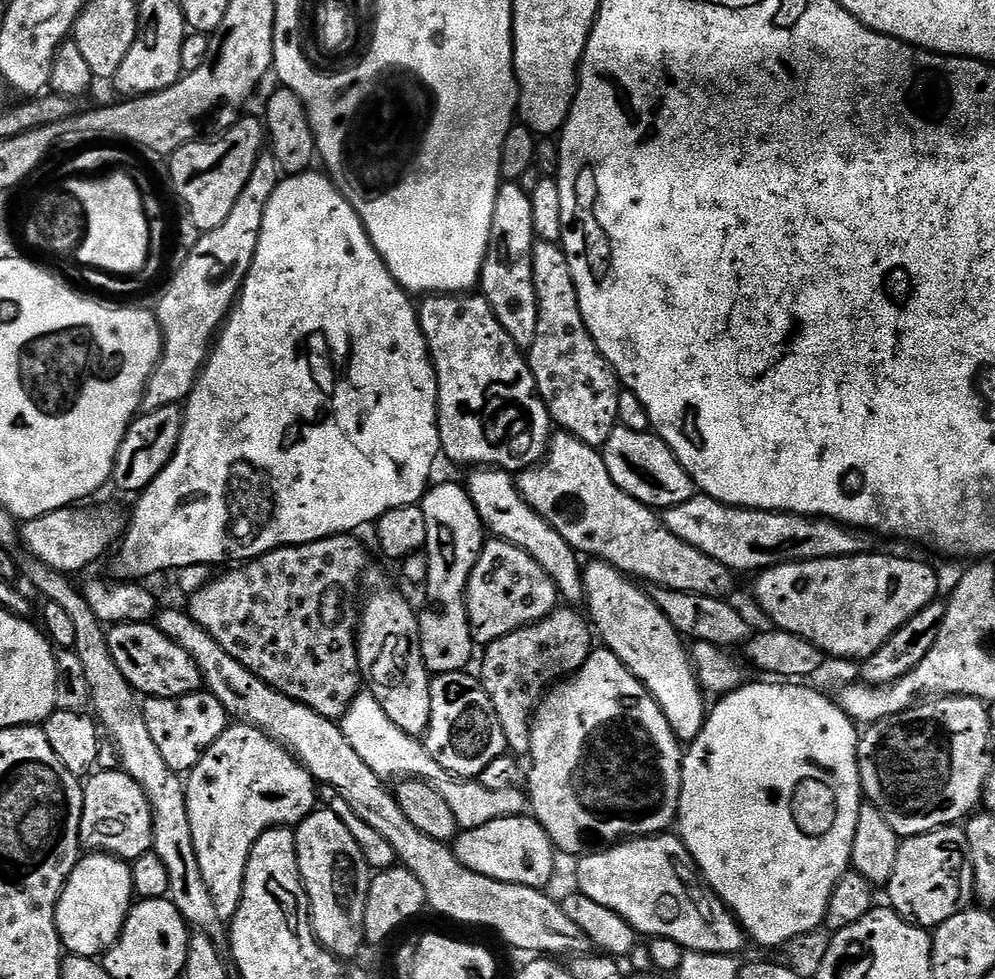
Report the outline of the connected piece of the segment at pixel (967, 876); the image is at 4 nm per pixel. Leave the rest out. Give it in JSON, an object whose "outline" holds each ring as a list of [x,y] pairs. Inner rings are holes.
{"outline":[[[949,826],[901,839],[894,874],[890,874],[886,891],[887,903],[904,920],[925,930],[934,930],[946,922],[946,918],[954,918],[954,914],[969,907],[975,890],[968,833],[963,827]]]}

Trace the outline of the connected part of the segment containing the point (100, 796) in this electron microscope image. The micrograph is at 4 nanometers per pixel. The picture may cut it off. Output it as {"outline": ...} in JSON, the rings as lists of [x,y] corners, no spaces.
{"outline":[[[122,770],[95,771],[84,784],[79,838],[83,849],[106,852],[125,862],[152,851],[152,807],[142,786]]]}

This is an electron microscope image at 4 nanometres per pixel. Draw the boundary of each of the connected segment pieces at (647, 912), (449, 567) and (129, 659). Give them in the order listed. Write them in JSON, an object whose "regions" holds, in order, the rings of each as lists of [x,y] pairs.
{"regions":[[[[657,834],[629,838],[611,846],[601,847],[599,850],[589,851],[579,857],[578,863],[580,865],[576,868],[575,885],[578,891],[586,898],[594,898],[598,906],[606,906],[614,910],[614,914],[626,918],[626,922],[630,922],[630,926],[636,929],[641,937],[665,936],[690,952],[740,954],[743,950],[746,933],[740,927],[739,920],[724,905],[724,899],[707,882],[698,879],[696,863],[692,861],[692,856],[679,835]]],[[[433,483],[424,494],[422,507],[428,535],[428,605],[419,613],[422,658],[429,673],[462,672],[469,667],[474,651],[464,595],[476,559],[484,549],[486,532],[463,483]]],[[[155,623],[118,624],[108,632],[108,645],[118,670],[126,682],[141,697],[178,698],[204,688],[204,679],[190,654],[170,638],[166,638]]]]}

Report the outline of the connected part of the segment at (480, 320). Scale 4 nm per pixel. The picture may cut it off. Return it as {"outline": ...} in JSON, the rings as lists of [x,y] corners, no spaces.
{"outline":[[[428,294],[423,297],[424,301],[419,301],[418,315],[420,317],[420,329],[428,343],[428,352],[432,355],[432,365],[436,368],[436,381],[438,382],[438,398],[436,399],[436,425],[440,431],[440,451],[446,457],[449,456],[456,464],[476,464],[472,466],[483,466],[486,468],[499,468],[501,472],[518,473],[524,472],[527,468],[532,468],[534,465],[540,463],[544,459],[548,451],[548,442],[552,438],[554,425],[551,416],[549,416],[546,406],[541,402],[540,397],[536,395],[536,383],[534,382],[534,374],[530,370],[525,353],[513,342],[510,334],[506,334],[506,330],[502,330],[502,326],[498,322],[498,318],[494,314],[494,310],[490,310],[490,306],[486,302],[486,298],[479,294]]]}

